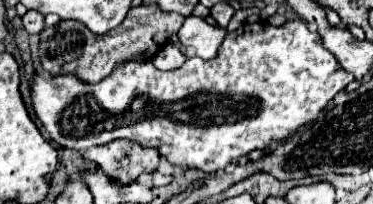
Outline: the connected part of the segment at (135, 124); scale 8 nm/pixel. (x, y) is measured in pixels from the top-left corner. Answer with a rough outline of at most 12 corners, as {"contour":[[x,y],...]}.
{"contour":[[302,20],[212,60],[36,74],[50,138],[216,172],[318,120],[352,80]]}

